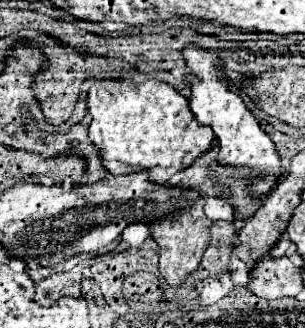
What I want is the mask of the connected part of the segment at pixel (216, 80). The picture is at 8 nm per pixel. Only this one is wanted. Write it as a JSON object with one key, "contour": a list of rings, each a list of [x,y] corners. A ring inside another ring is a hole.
{"contour":[[[187,44],[181,50],[185,64],[191,74],[191,98],[189,106],[195,114],[199,124],[209,124],[219,140],[219,156],[217,160],[221,164],[233,164],[233,166],[245,166],[251,170],[251,176],[255,176],[251,184],[251,194],[265,194],[275,184],[277,176],[281,174],[281,160],[277,154],[277,148],[269,134],[261,128],[261,124],[255,120],[251,110],[245,106],[241,96],[233,92],[231,84],[227,84],[227,74],[223,60],[217,56],[215,50],[205,50],[195,44]]]}

